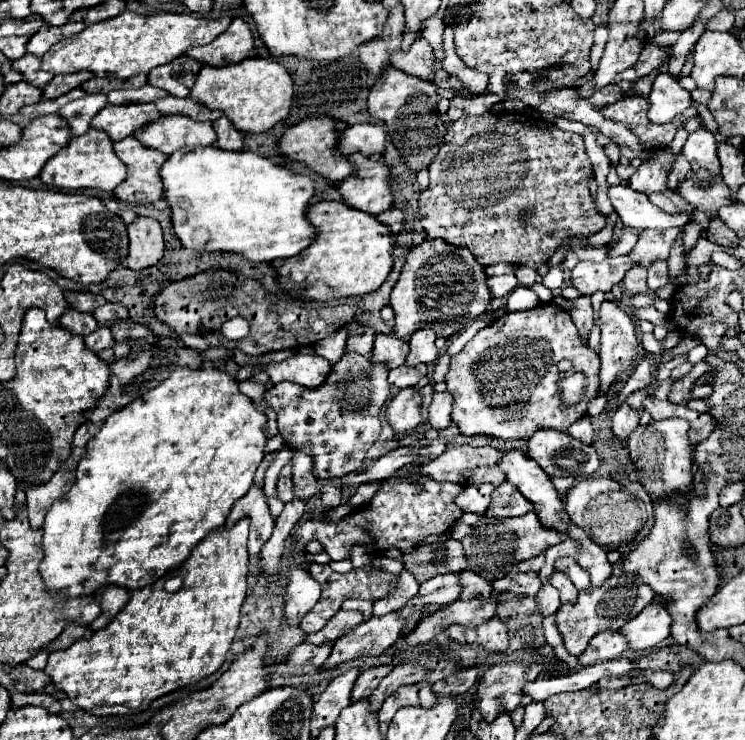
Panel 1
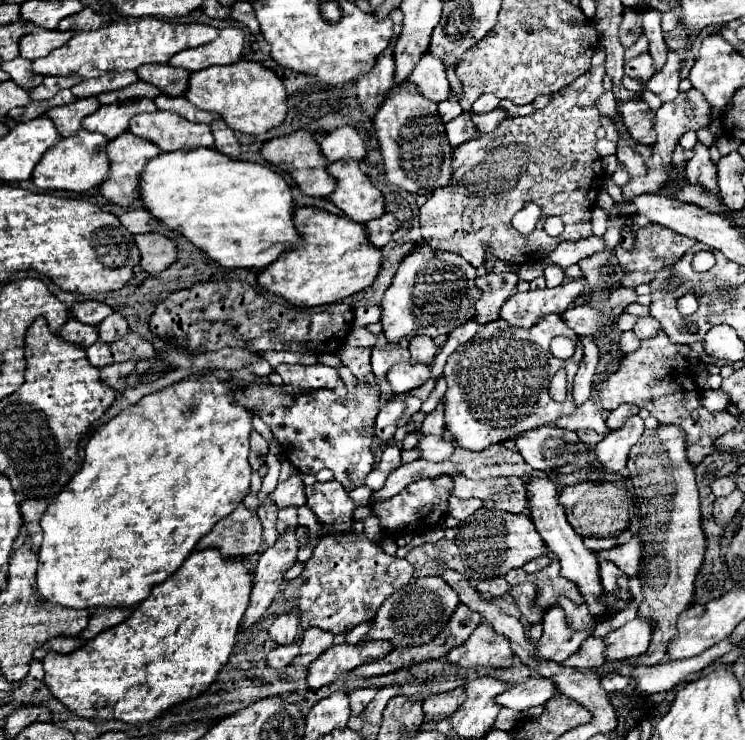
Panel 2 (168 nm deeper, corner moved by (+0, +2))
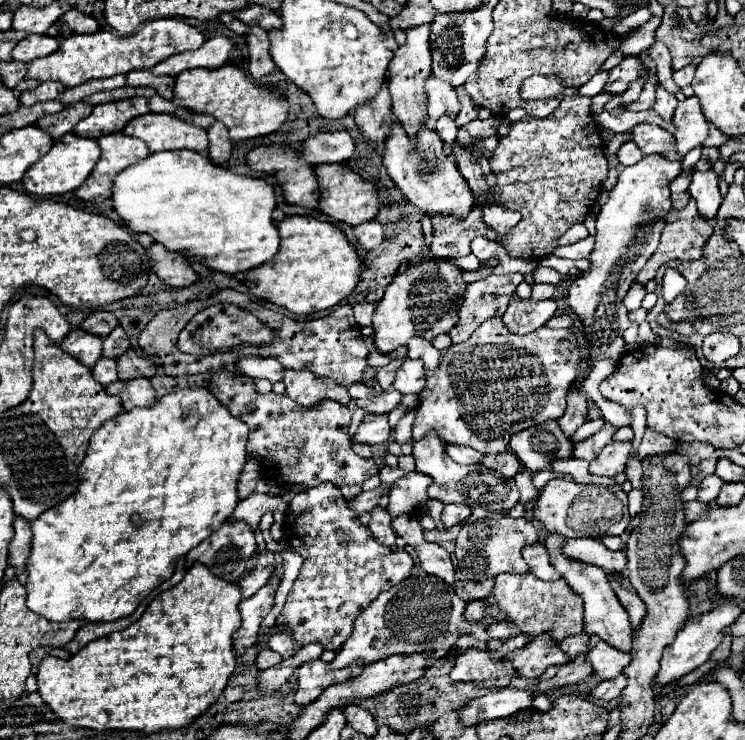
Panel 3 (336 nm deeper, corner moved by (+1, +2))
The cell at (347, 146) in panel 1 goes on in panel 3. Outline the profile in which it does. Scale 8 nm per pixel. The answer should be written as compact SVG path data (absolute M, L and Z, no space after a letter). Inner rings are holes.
M346 130L336 132L320 132L310 136L302 148L302 160L316 166L322 162L338 162L344 164L354 154L354 140Z

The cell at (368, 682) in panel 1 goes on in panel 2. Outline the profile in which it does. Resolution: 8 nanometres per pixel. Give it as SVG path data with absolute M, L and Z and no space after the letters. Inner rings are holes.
M367 688L367 690L355 690L349 694L349 700L351 700L351 716L359 716L365 706L373 700L373 696L377 694L375 688Z

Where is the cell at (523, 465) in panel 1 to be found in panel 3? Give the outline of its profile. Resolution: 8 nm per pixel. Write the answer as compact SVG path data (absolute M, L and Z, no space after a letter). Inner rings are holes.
M548 534L546 548L548 548L548 554L552 556L552 566L572 586L572 590L584 600L584 632L598 634L604 642L612 644L618 650L628 652L632 648L632 626L630 626L628 614L624 612L622 604L618 602L614 590L608 584L606 572L602 568L596 568L592 564L584 564L580 560L568 560L568 556L564 556L564 540L566 540L564 536Z

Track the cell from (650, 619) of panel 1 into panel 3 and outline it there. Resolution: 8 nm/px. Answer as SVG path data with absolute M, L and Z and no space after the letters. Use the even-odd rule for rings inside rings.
M600 640L588 652L588 662L592 664L594 674L598 674L600 680L610 680L618 676L624 670L624 666L630 664L630 660L632 660L632 652L620 652L604 640Z

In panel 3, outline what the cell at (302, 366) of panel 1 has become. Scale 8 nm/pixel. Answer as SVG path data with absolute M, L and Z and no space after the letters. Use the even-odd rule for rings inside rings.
M284 370L284 384L286 394L306 408L318 404L324 398L336 400L340 404L350 402L350 394L344 386L330 378L320 378L308 370Z

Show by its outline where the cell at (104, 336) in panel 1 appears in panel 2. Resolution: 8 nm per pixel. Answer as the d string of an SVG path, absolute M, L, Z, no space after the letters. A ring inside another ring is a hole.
M97 340L97 344L93 344L93 348L87 348L87 360L95 368L105 368L105 366L113 364L113 356L109 352L109 346L101 340Z

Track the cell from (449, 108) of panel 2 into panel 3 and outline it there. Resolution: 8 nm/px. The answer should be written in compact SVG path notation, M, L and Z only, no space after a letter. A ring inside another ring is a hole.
M440 116L440 120L436 120L434 128L438 130L440 138L442 138L446 144L450 144L452 140L456 140L456 130L458 130L458 126L456 126L456 116Z

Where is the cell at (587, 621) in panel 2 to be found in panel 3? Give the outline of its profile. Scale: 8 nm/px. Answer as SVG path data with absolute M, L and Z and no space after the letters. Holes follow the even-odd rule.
M580 632L580 634L572 634L572 636L566 636L562 642L560 642L560 648L570 656L570 660L582 652L588 650L588 634L586 632Z

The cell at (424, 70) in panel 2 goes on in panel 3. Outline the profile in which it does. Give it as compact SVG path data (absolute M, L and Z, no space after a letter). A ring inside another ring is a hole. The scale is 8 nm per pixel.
M434 74L428 76L426 80L426 98L428 98L428 116L430 118L440 118L446 112L460 112L460 102L456 98L456 92L450 84L440 82Z

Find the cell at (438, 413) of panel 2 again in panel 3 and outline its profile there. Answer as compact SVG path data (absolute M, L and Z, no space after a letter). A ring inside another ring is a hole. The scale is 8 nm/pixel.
M426 432L426 436L418 442L414 442L414 458L416 458L416 470L422 474L428 474L434 482L428 488L428 496L434 500L440 500L444 504L468 504L468 506L482 506L482 504L492 504L500 502L506 506L506 510L514 508L518 504L518 488L514 484L514 478L504 478L498 472L492 472L480 464L472 466L460 466L454 460L448 458L444 452L442 440L436 436L436 432Z

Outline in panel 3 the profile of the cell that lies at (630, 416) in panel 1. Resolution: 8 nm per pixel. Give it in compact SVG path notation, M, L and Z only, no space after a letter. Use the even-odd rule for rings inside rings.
M632 440L608 444L608 448L602 448L602 452L590 462L590 474L612 478L618 472L624 472L630 450L632 450Z

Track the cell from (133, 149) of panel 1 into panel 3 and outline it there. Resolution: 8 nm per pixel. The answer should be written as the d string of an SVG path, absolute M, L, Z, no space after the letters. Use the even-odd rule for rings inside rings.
M124 132L102 136L98 138L98 144L102 148L102 156L94 168L92 178L84 182L82 188L76 190L76 196L82 200L90 200L96 204L102 204L110 200L112 196L112 184L114 178L126 170L130 164L136 164L150 156L150 150L146 144L138 138L126 136Z

